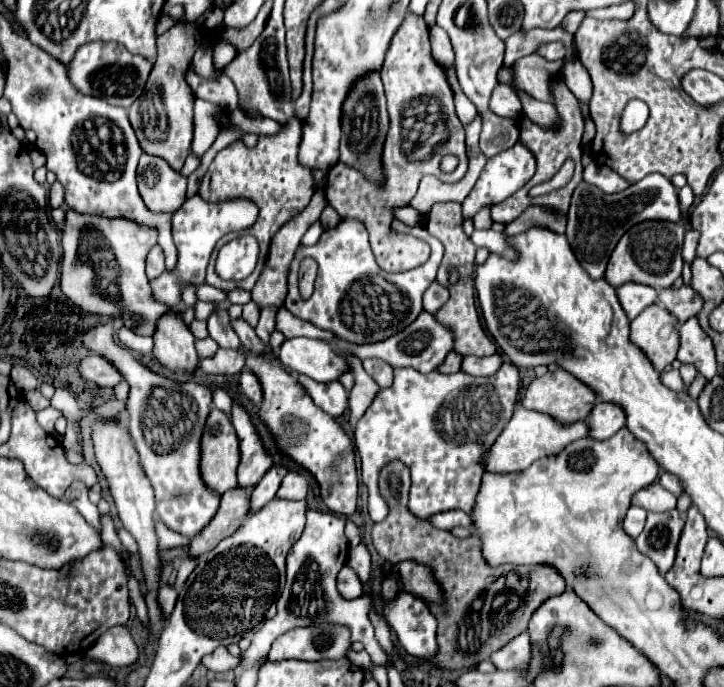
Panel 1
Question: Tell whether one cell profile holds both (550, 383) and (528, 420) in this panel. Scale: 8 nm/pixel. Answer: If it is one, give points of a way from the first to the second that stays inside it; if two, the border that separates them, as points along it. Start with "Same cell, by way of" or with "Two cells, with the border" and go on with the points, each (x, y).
Two cells, with the border (519, 404), (526, 409), (549, 415), (549, 418), (554, 418), (558, 423), (561, 423), (561, 426), (571, 426), (572, 423), (586, 421)

